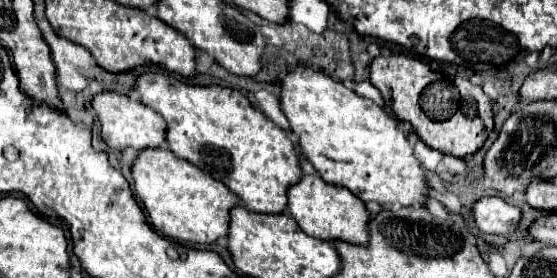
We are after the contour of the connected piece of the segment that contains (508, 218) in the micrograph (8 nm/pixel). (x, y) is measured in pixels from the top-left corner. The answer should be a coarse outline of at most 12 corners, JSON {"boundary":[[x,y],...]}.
{"boundary":[[498,196],[474,206],[476,226],[506,236],[522,218],[520,210]]}

